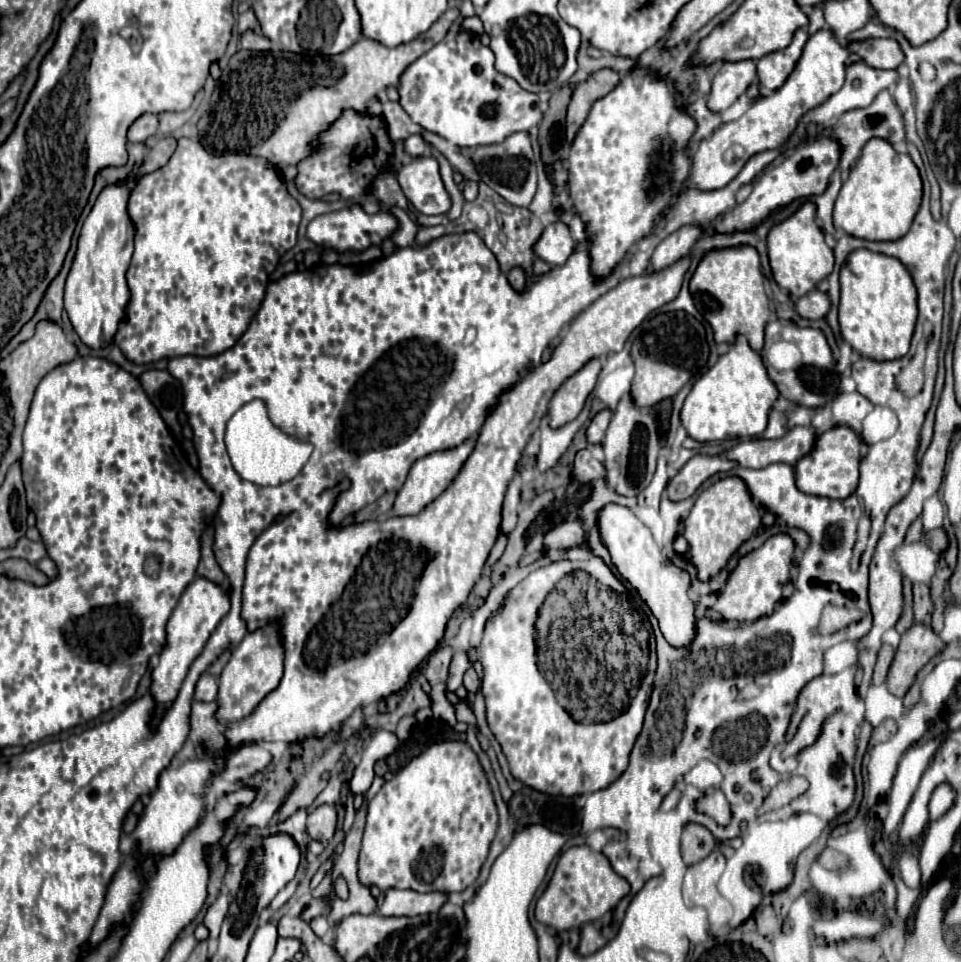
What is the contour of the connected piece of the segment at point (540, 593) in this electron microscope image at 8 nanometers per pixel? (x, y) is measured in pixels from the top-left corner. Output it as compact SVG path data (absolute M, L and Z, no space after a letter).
M598 557L584 561L556 561L540 567L506 595L502 607L488 619L480 645L480 661L484 665L482 693L488 707L488 725L508 757L512 775L536 791L566 797L604 789L626 769L632 743L642 729L654 677L652 663L640 681L642 687L638 687L638 693L630 699L626 711L610 723L578 727L578 723L554 703L554 691L542 675L538 653L534 651L534 615L538 615L538 607L542 607L542 599L554 589L554 583L558 583L566 571L578 571L578 567L590 571L590 575L600 583L606 583L606 587L616 591L622 591L624 587Z

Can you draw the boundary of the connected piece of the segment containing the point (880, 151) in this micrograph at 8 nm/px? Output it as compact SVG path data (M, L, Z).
M870 139L858 163L842 183L834 203L834 227L850 237L866 241L896 241L904 237L920 207L920 173L910 155L894 151L884 139Z

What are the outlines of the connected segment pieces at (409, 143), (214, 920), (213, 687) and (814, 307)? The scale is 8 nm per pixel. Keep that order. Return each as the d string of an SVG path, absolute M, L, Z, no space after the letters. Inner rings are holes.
M410 135L406 139L406 153L408 157L422 157L430 151L430 145L422 139L422 135Z
M222 893L222 895L208 907L208 913L206 913L206 917L204 917L204 925L206 925L208 931L210 931L210 939L218 939L218 931L220 931L220 927L222 927L222 921L224 921L226 913L228 913L228 899L226 899L226 895Z
M204 673L196 683L194 699L210 703L210 701L216 701L216 695L218 695L218 681L210 673Z
M814 289L796 301L796 311L804 319L822 319L830 309L830 299L826 293Z

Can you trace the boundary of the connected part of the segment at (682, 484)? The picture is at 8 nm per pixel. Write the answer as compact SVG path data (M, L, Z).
M694 455L678 473L670 479L666 495L674 501L688 499L708 477L730 471L736 463L728 461L726 457L708 457L708 455Z

